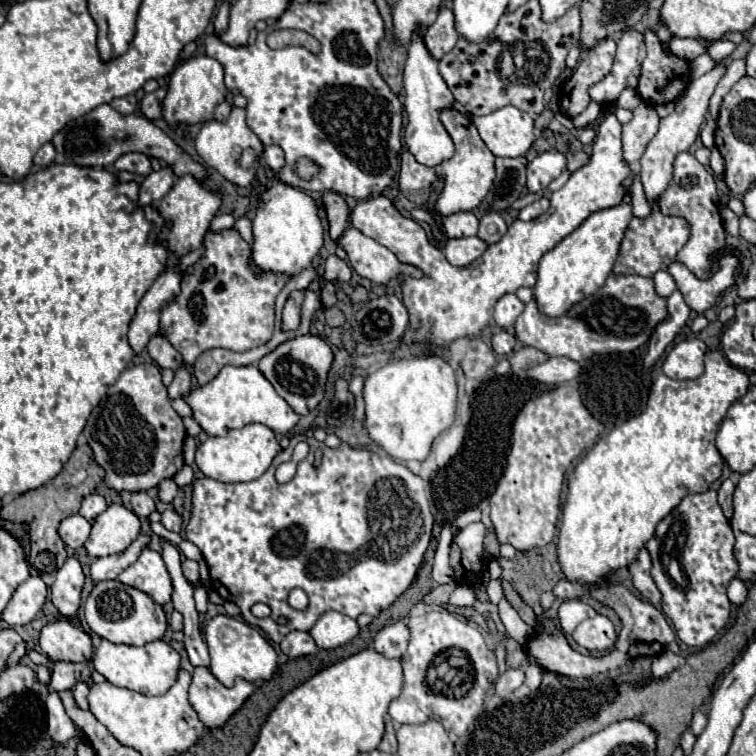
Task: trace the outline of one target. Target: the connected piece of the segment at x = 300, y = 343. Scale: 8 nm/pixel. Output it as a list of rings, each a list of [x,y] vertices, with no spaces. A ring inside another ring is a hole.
[[[301,335],[301,337],[281,343],[275,351],[265,355],[257,367],[297,415],[307,415],[323,399],[327,371],[331,367],[331,361],[333,361],[333,351],[321,337]]]

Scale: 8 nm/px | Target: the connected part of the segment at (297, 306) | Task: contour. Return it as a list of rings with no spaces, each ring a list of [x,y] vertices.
[[[293,291],[283,307],[283,319],[281,319],[281,329],[291,331],[297,329],[301,323],[301,301],[303,301],[303,291]]]

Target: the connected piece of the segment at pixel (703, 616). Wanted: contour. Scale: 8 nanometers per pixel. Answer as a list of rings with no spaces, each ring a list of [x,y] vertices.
[[[713,489],[683,497],[657,525],[655,535],[645,545],[653,563],[653,581],[663,597],[661,611],[675,625],[677,637],[691,647],[707,645],[729,623],[731,603],[727,599],[727,587],[737,573],[733,545],[731,525]]]

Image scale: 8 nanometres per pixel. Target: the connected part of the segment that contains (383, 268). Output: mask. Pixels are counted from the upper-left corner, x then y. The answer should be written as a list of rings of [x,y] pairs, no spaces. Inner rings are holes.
[[[347,227],[341,235],[341,239],[335,241],[337,247],[345,249],[351,267],[371,283],[383,285],[399,273],[407,273],[413,277],[421,277],[421,271],[413,265],[403,265],[397,261],[397,257],[377,241],[369,239],[367,235],[361,235],[355,227]]]

